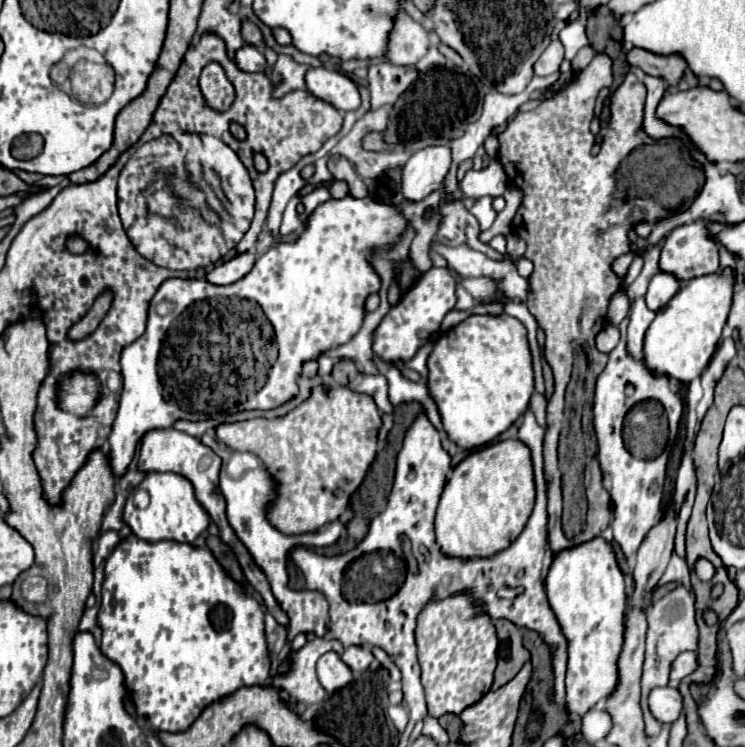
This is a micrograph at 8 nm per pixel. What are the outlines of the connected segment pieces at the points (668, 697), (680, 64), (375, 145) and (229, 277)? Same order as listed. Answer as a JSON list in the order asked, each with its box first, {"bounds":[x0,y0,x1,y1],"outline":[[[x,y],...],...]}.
[{"bounds":[649,687,683,723],"outline":[[[655,687],[649,693],[649,709],[661,723],[673,723],[683,709],[681,693],[673,687]]]},{"bounds":[627,47,687,85],"outline":[[[639,47],[627,53],[627,61],[629,65],[639,65],[649,75],[663,77],[669,85],[675,85],[687,69],[687,61],[681,55],[657,55]]]},{"bounds":[363,133,389,151],"outline":[[[369,133],[369,135],[363,139],[363,147],[365,147],[365,149],[373,149],[373,151],[389,149],[389,145],[387,145],[385,139],[383,139],[383,133]]]},{"bounds":[207,251,255,285],"outline":[[[247,251],[247,253],[239,253],[233,259],[217,265],[213,271],[207,273],[207,281],[215,283],[215,285],[229,285],[239,281],[241,277],[245,277],[251,267],[255,263],[255,253]]]}]

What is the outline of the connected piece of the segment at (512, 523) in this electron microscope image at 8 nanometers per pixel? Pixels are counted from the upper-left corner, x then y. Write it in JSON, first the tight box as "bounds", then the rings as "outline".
{"bounds":[437,439,535,557],"outline":[[[519,439],[491,443],[469,453],[445,483],[437,517],[437,543],[447,555],[487,557],[495,555],[523,531],[535,503],[535,481],[529,447]]]}

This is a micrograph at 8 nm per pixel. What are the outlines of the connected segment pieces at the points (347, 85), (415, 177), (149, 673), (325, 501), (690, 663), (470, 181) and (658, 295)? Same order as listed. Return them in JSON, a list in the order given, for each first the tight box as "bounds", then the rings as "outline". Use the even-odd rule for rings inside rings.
[{"bounds":[305,67,361,111],"outline":[[[325,67],[309,69],[305,81],[307,81],[307,89],[315,97],[331,103],[339,111],[353,111],[361,105],[357,85],[339,71],[329,71]]]},{"bounds":[403,145,451,201],"outline":[[[441,145],[441,147],[425,147],[425,149],[419,149],[415,151],[409,161],[405,163],[403,167],[403,195],[411,201],[419,201],[419,199],[425,199],[431,191],[439,189],[443,185],[443,179],[447,175],[451,167],[451,149],[447,145]]]},{"bounds":[99,533,269,731],"outline":[[[133,533],[125,537],[105,561],[99,625],[103,629],[103,655],[119,663],[139,717],[145,717],[155,731],[187,731],[213,701],[241,687],[267,685],[269,681],[269,651],[261,607],[221,569],[209,549],[177,541],[149,543]],[[215,615],[227,615],[231,621],[215,627]]]},{"bounds":[217,387,379,535],"outline":[[[315,387],[311,397],[297,409],[277,419],[251,419],[239,423],[225,423],[217,427],[217,439],[233,451],[249,451],[261,457],[267,471],[277,481],[277,499],[271,505],[269,521],[287,535],[313,533],[325,523],[339,519],[347,509],[349,497],[357,491],[367,475],[367,469],[377,453],[379,409],[371,395],[357,393],[347,387]]]},{"bounds":[671,651,699,681],"outline":[[[685,651],[683,655],[679,655],[679,657],[675,659],[673,669],[671,669],[671,679],[673,679],[673,681],[681,681],[683,677],[691,675],[697,667],[699,667],[697,653],[693,653],[693,651]]]},{"bounds":[459,159,507,199],"outline":[[[493,159],[489,163],[489,167],[485,167],[481,171],[469,169],[459,183],[461,199],[465,199],[465,197],[477,199],[483,195],[497,197],[497,195],[503,195],[505,189],[507,189],[507,175],[497,159]]]},{"bounds":[645,271,681,311],"outline":[[[659,271],[651,279],[649,289],[647,289],[647,295],[645,295],[647,307],[653,309],[653,311],[659,311],[679,291],[679,287],[681,287],[681,281],[675,279],[675,275],[665,273],[665,271]]]}]

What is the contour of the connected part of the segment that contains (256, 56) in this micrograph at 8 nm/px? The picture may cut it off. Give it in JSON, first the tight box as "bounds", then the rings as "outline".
{"bounds":[235,45,267,73],"outline":[[[243,45],[235,55],[235,63],[241,71],[247,71],[247,73],[257,73],[267,69],[263,53],[253,45]]]}

